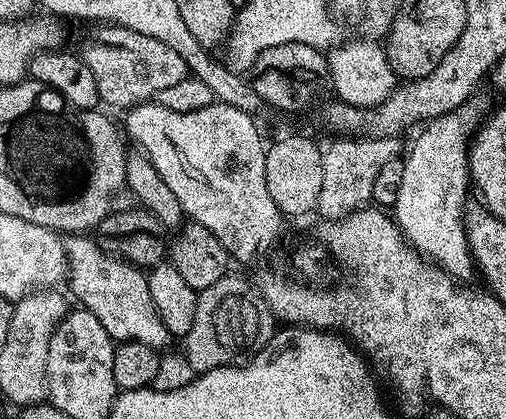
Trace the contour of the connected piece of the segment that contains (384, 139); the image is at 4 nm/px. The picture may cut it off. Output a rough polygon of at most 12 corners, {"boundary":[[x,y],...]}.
{"boundary":[[399,135],[338,140],[324,150],[318,214],[371,203],[375,177],[403,155]]}

